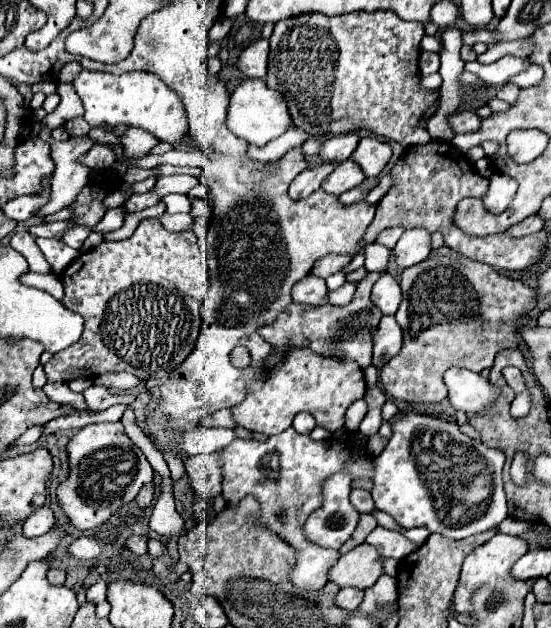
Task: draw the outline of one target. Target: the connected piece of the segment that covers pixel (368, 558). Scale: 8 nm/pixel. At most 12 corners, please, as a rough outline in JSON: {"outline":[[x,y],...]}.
{"outline":[[361,544],[335,562],[329,582],[367,590],[381,554]]}

